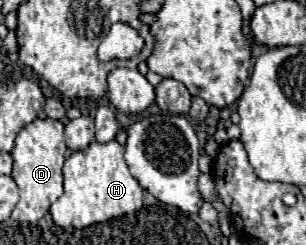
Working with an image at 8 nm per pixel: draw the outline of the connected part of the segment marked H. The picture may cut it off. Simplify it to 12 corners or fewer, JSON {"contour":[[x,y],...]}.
{"contour":[[92,142],[62,168],[60,228],[142,208],[124,146]]}

